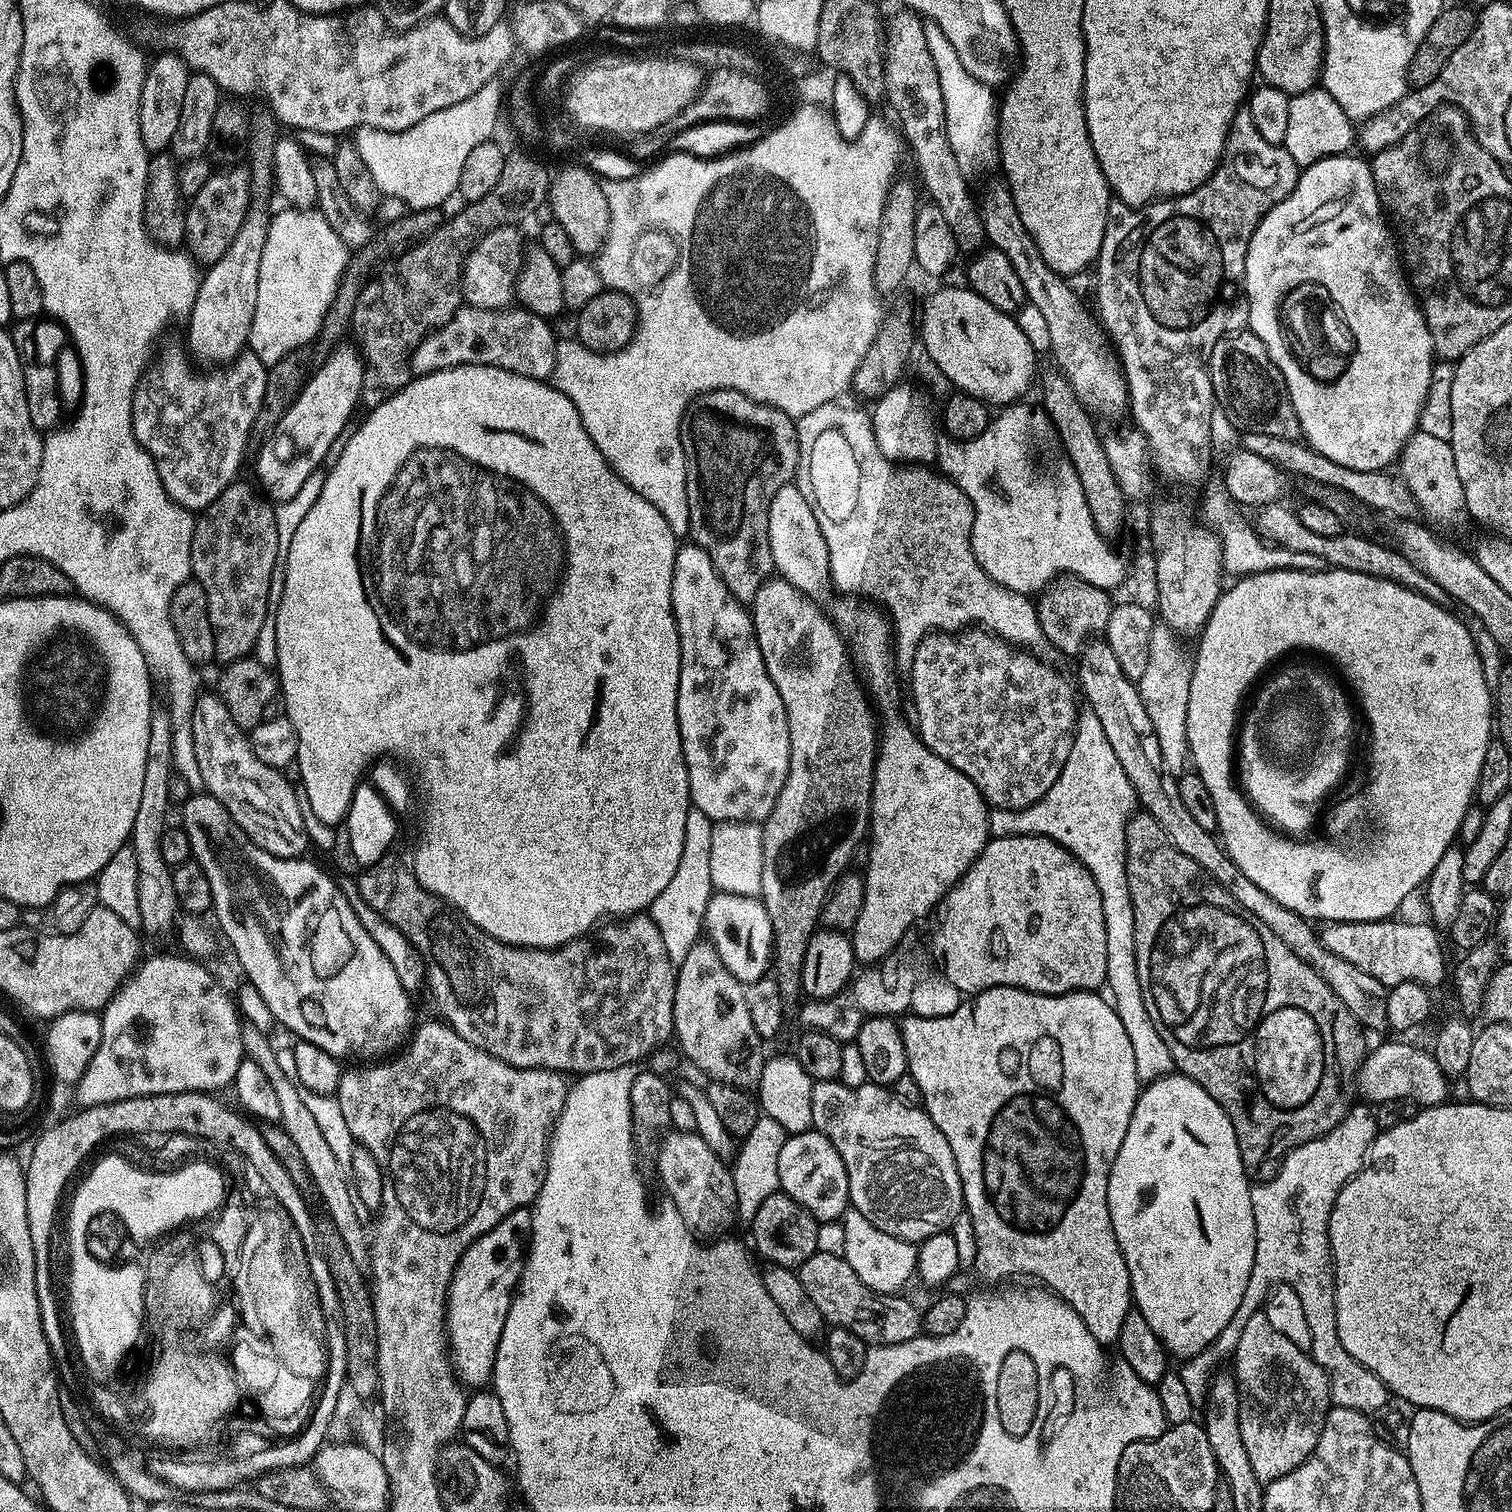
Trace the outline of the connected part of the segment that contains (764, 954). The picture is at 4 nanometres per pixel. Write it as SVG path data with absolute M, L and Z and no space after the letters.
M716 892L710 898L704 915L707 939L715 945L726 970L747 986L769 975L774 960L772 923L763 899Z

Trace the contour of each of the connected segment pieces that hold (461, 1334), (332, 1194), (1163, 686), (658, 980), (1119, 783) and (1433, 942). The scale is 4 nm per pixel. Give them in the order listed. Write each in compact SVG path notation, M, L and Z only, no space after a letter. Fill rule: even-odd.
M528 1208L514 1210L494 1230L482 1234L476 1243L471 1244L462 1254L458 1266L452 1275L452 1284L448 1288L448 1341L454 1366L465 1385L484 1386L491 1381L498 1342L502 1338L502 1326L506 1326L506 1314L514 1302L516 1285L524 1273L526 1249L532 1238L532 1214Z
M249 1029L245 1031L243 1046L245 1055L262 1068L274 1088L280 1107L280 1125L297 1144L302 1158L305 1159L307 1169L310 1170L313 1189L322 1196L324 1206L332 1222L333 1231L337 1232L339 1237L342 1238L342 1242L346 1243L346 1248L354 1264L365 1274L369 1273L371 1271L370 1236L369 1233L367 1236L362 1224L361 1211L349 1182L347 1171L338 1165L338 1160L331 1153L330 1146L327 1145L326 1138L323 1137L322 1130L318 1127L318 1122L315 1121L315 1117L311 1115L310 1110L303 1105L297 1083L290 1076L283 1073L278 1064L273 1044L271 1045L260 1031Z
M1153 627L1150 638L1150 662L1146 666L1146 674L1142 674L1138 682L1138 687L1146 714L1150 714L1150 722L1158 734L1165 769L1174 778L1179 778L1186 771L1188 760L1186 718L1188 717L1190 668L1187 663L1184 665L1183 656L1178 653L1175 644L1168 640L1168 636L1170 637L1170 632L1167 627Z
M380 864L377 868L368 868L361 876L358 876L358 883L362 898L369 903L385 919L386 922L392 923L409 939L410 943L416 947L418 954L424 960L426 969L426 988L432 991L432 1000L436 1003L436 1008L441 1012L443 1023L448 1024L462 1038L466 1038L466 1042L470 1042L474 1046L478 1046L482 1050L486 1050L486 1054L490 1054L494 1058L498 1058L502 1062L506 1062L515 1068L549 1068L552 1072L561 1074L569 1074L568 1072L576 1072L575 1074L583 1074L586 1072L605 1072L606 1070L614 1070L618 1066L626 1066L627 1064L640 1064L643 1056L648 1056L655 1050L659 1044L664 1044L673 1035L674 1029L674 994L676 993L676 973L677 969L672 963L672 959L666 954L666 945L662 943L662 934L658 934L658 926L654 926L651 915L637 914L627 917L628 928L630 928L630 936L638 934L636 938L644 936L644 940L630 940L630 942L620 942L620 936L616 932L616 996L606 996L606 1016L602 1018L602 1022L606 1020L606 1028L594 1026L594 1018L592 1018L592 1010L590 1010L590 994L586 990L584 984L584 974L582 974L582 964L584 964L584 950L589 946L594 946L594 942L598 942L598 938L593 935L588 938L573 938L570 943L562 945L555 950L545 950L540 946L530 948L515 948L513 944L504 944L501 940L496 940L490 934L486 934L484 929L478 927L476 923L468 920L465 916L457 914L449 905L445 904L441 897L430 894L426 889L416 881L415 875L407 867L391 868L388 864Z
M1091 712L1085 713L1085 718L1081 719L1081 722L1077 725L1074 732L1074 744L1070 744L1067 752L1072 755L1072 758L1065 758L1067 760L1104 760L1102 766L1086 766L1088 770L1088 776L1096 776L1094 778L1094 784L1090 782L1088 778L1088 784L1086 782L1080 782L1076 784L1076 780L1070 780L1070 782L1064 782L1064 776L1060 776L1062 780L1057 780L1054 778L1050 786L1050 790L1046 792L1036 803L1032 803L1028 807L1018 808L1018 809L997 809L995 813L991 815L989 823L989 833L994 837L1008 837L1008 836L1042 836L1048 837L1051 840L1058 842L1064 849L1066 849L1072 856L1076 856L1080 862L1091 872L1091 876L1094 878L1094 882L1098 885L1099 894L1102 897L1102 910L1103 910L1103 921L1106 922L1106 972L1107 978L1105 980L1107 988L1110 988L1112 994L1112 1005L1118 1014L1118 1018L1122 1018L1122 1027L1126 1029L1127 1036L1130 1037L1130 1047L1134 1050L1134 1070L1138 1074L1138 1078L1141 1082L1151 1082L1157 1080L1160 1076L1167 1076L1173 1071L1174 1065L1172 1062L1172 1055L1170 1050L1166 1046L1166 1042L1162 1042L1162 1034L1158 1034L1158 1030L1154 1030L1154 1022L1150 1022L1149 1011L1146 1010L1144 1005L1144 999L1142 998L1141 983L1138 981L1137 972L1137 954L1136 947L1134 946L1134 912L1133 912L1133 900L1130 898L1129 892L1129 879L1126 878L1126 860L1125 860L1125 832L1126 826L1128 825L1128 819L1131 817L1138 806L1138 801L1136 799L1136 791L1133 788L1133 784L1130 782L1129 778L1126 777L1126 772L1122 770L1121 763L1118 762L1117 755L1114 754L1114 748L1110 746L1109 739L1106 738L1105 731L1102 730L1101 723L1096 720L1096 716Z
M1389 918L1361 924L1328 922L1323 928L1319 938L1326 950L1346 958L1346 962L1358 966L1358 970L1366 970L1366 974L1378 978L1378 982L1382 982L1389 989L1407 980L1414 980L1425 986L1440 984L1444 980L1441 933L1431 923L1403 924L1400 918Z

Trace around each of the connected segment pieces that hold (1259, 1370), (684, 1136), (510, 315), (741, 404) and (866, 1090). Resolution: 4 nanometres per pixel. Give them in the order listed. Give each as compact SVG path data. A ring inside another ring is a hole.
M1263 1311L1250 1314L1250 1318L1239 1325L1238 1331L1240 1337L1236 1340L1234 1375L1240 1391L1242 1442L1246 1445L1254 1478L1266 1486L1302 1466L1302 1462L1306 1462L1318 1446L1318 1438L1330 1407L1328 1375L1307 1351L1299 1349L1289 1338L1274 1330Z
M668 1130L656 1156L656 1168L660 1171L663 1191L676 1197L680 1211L688 1223L701 1231L717 1231L736 1215L736 1198L732 1168L720 1156L706 1146L699 1134Z
M509 306L501 311L496 311L494 309L480 309L479 312L462 312L456 318L453 324L449 324L448 328L444 329L444 332L441 333L441 336L432 337L431 340L428 340L427 343L423 343L423 348L420 348L420 352L416 354L415 360L415 377L425 376L431 372L437 372L443 368L457 368L463 364L481 364L482 366L498 366L502 370L510 370L514 374L522 374L526 378L534 378L535 380L547 381L552 375L552 371L555 366L555 352L556 344L558 341L557 334L552 333L552 328L547 319L543 316L535 316L532 312L525 310L520 306Z
M715 388L689 404L686 413L686 436L690 441L686 452L686 498L690 506L691 539L702 550L706 550L706 554L710 554L714 566L734 596L741 602L750 602L774 572L768 511L774 494L778 494L778 490L782 490L787 484L793 483L800 467L796 420L788 413L752 400L732 388Z
M840 1080L815 1081L813 1083L813 1098L811 1099L813 1107L812 1128L817 1132L821 1132L826 1138L830 1138L834 1150L838 1150L838 1154L846 1166L848 1198L851 1207L860 1211L874 1227L880 1231L885 1231L888 1235L897 1236L899 1239L906 1241L923 1242L930 1238L931 1235L949 1231L958 1218L958 1214L965 1211L962 1182L958 1174L958 1166L954 1162L954 1154L950 1150L950 1142L946 1142L946 1134L942 1134L942 1130L938 1130L938 1126L930 1119L923 1107L916 1106L916 1108L911 1108L906 1101L899 1100L898 1097L891 1096L888 1092L891 1091L885 1085L871 1082L864 1083L857 1088L851 1088L842 1084Z

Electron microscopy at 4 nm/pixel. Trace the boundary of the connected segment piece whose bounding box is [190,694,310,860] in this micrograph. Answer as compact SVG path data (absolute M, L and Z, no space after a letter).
M197 695L190 721L194 758L198 758L203 791L218 798L236 825L271 856L287 860L303 857L307 853L304 851L310 848L310 841L304 829L302 811L298 810L293 781L288 781L281 769L271 768L258 758L249 733L234 722L223 697L204 695Z

